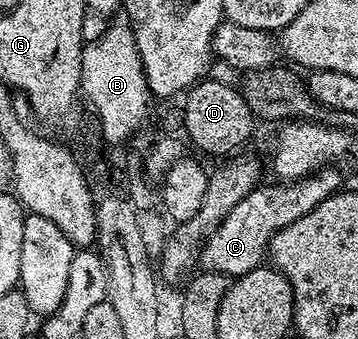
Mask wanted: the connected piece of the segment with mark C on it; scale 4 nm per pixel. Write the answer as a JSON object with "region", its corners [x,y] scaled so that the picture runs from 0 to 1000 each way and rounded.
{"region":[[[897,493],[830,534],[729,543],[665,611],[654,611],[631,646],[592,678],[592,687],[561,720],[553,782],[561,796],[615,805],[640,823],[687,811],[698,799],[729,791],[740,767],[749,717],[763,693],[821,658],[821,646],[844,646],[844,634],[866,634],[888,599],[899,599],[953,555],[955,510],[939,493]]]}

